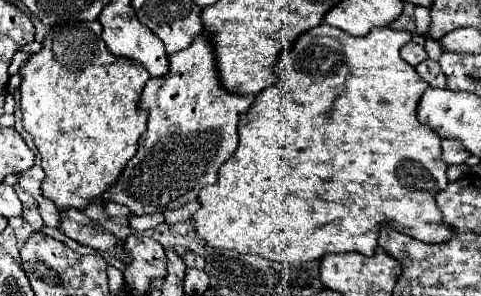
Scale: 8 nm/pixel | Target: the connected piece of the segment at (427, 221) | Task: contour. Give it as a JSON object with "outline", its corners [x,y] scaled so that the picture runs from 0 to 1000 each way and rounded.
{"outline":[[[663,81],[659,95],[647,95],[642,108],[622,122],[613,155],[584,189],[584,216],[588,216],[584,270],[572,291],[547,304],[534,324],[534,345],[518,365],[518,378],[497,405],[497,493],[484,514],[484,527],[459,554],[451,615],[418,642],[414,655],[418,703],[401,730],[410,757],[405,764],[410,791],[443,838],[472,838],[497,858],[534,858],[551,878],[568,878],[580,892],[626,892],[626,885],[667,878],[676,858],[688,858],[688,851],[696,858],[746,851],[755,865],[775,865],[784,838],[784,804],[792,784],[780,770],[805,764],[805,757],[817,757],[825,770],[850,770],[838,784],[884,824],[929,818],[942,797],[942,777],[921,743],[921,723],[904,682],[904,662],[929,635],[929,595],[925,595],[929,554],[917,534],[917,459],[867,405],[867,351],[879,311],[892,297],[892,284],[863,243],[859,223],[838,209],[830,189],[834,155],[846,149],[850,135],[854,135],[850,108],[825,108],[805,88],[771,101],[763,122],[734,128],[730,115],[717,115],[713,101],[701,101],[696,88]]]}

